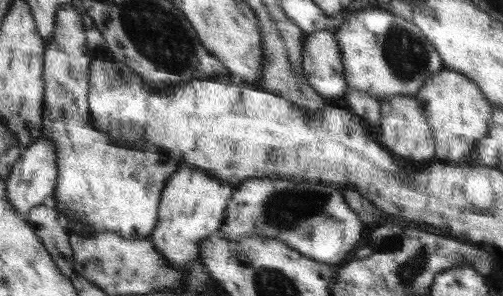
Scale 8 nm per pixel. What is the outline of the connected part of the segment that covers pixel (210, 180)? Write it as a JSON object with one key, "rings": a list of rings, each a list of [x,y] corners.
{"rings":[[[181,162],[161,192],[158,221],[149,235],[157,250],[171,260],[176,269],[187,269],[199,257],[199,243],[219,231],[226,205],[236,187],[209,176],[207,170]]]}

